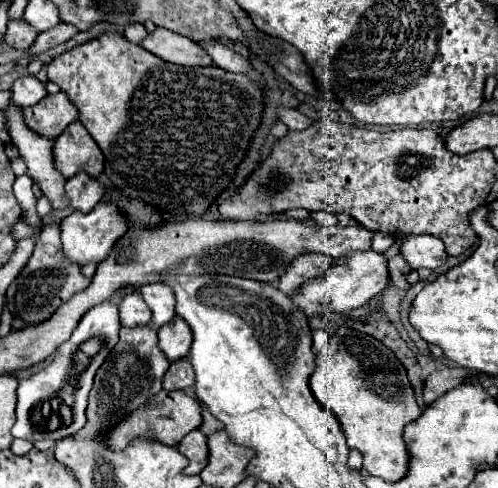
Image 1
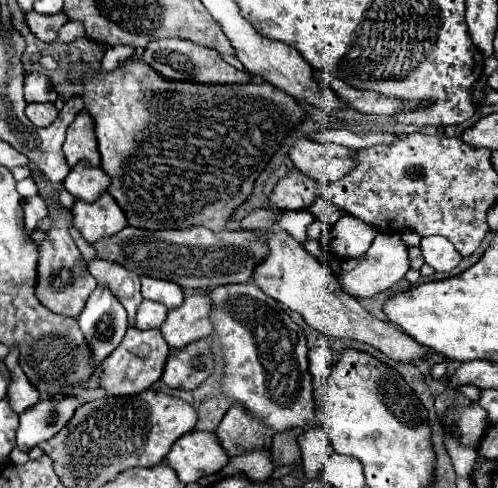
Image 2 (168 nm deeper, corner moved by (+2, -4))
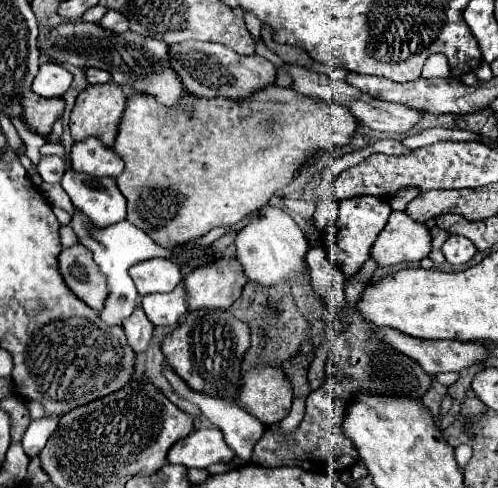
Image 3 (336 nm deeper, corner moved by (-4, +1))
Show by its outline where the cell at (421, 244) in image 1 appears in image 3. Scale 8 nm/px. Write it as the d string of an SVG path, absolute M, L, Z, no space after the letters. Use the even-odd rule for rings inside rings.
M450 235L448 241L442 245L442 253L444 253L448 263L462 265L462 263L468 263L474 257L476 245L462 235Z

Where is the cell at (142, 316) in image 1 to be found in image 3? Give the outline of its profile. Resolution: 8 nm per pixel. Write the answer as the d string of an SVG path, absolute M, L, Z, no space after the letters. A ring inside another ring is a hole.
M180 283L176 291L152 293L142 297L140 305L154 325L176 325L188 311L188 295L184 291L184 285Z

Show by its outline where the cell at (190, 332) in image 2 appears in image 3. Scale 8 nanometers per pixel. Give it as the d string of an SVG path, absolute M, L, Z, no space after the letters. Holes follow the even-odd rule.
M224 257L220 263L208 263L208 267L196 267L196 271L190 271L184 279L190 309L228 309L240 297L246 283L248 279L244 279L236 257Z

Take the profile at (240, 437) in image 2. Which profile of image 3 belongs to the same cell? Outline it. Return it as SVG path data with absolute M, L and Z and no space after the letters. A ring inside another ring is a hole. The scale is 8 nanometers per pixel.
M254 365L244 375L244 391L240 393L240 407L252 413L262 423L282 421L292 407L292 383L280 367Z

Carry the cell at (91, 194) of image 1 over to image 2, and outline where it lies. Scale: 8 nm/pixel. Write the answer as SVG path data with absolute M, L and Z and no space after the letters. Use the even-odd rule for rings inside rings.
M78 162L64 180L64 188L78 200L96 202L102 192L110 186L110 178L102 168L94 168L86 162Z

